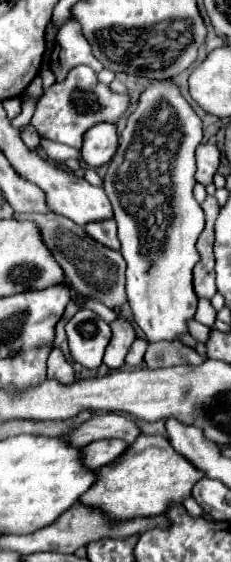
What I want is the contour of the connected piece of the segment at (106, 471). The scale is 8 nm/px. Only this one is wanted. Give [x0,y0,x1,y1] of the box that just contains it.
[80,435,204,521]

